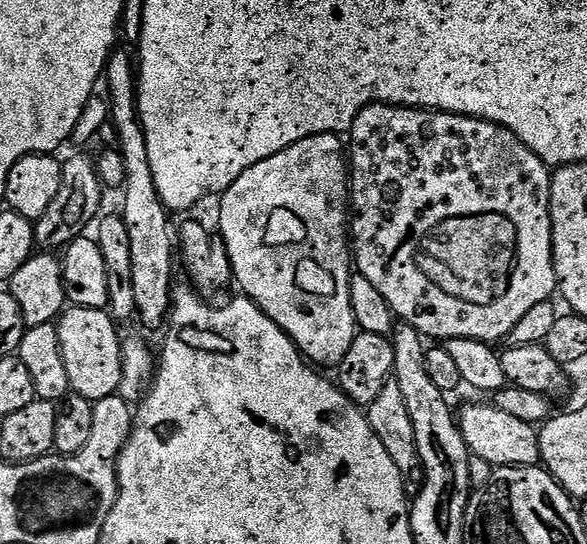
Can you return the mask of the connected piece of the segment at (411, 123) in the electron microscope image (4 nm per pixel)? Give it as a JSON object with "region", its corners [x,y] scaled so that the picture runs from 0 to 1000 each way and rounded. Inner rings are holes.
{"region":[[[632,189],[630,195],[620,197],[617,208],[610,208],[610,215],[600,224],[596,254],[600,254],[600,263],[596,256],[596,388],[600,393],[596,403],[596,447],[603,456],[603,491],[612,504],[624,509],[624,517],[630,517],[630,524],[637,524],[637,531],[644,531],[644,539],[651,539],[651,546],[658,546],[670,581],[676,588],[697,594],[712,614],[729,627],[806,621],[807,627],[845,634],[850,623],[852,629],[864,625],[869,605],[876,605],[876,597],[882,597],[882,590],[889,590],[889,583],[896,583],[896,575],[903,575],[903,568],[910,568],[910,561],[932,557],[942,548],[940,540],[944,544],[949,540],[947,489],[940,478],[940,371],[937,369],[940,325],[937,311],[898,267],[882,259],[882,252],[876,252],[876,244],[869,244],[869,237],[826,219],[809,219],[799,211],[775,211],[765,204],[726,204],[721,197],[666,197],[661,189]],[[794,388],[859,388],[862,395],[869,395],[876,403],[876,410],[882,417],[886,458],[889,458],[886,476],[893,476],[893,480],[882,483],[879,517],[876,517],[876,528],[869,535],[869,546],[859,550],[848,564],[831,564],[831,568],[790,564],[787,557],[777,557],[773,550],[753,546],[753,539],[746,539],[709,494],[702,494],[705,443],[733,414],[739,414],[753,399],[773,395],[773,392],[794,392]]]}

